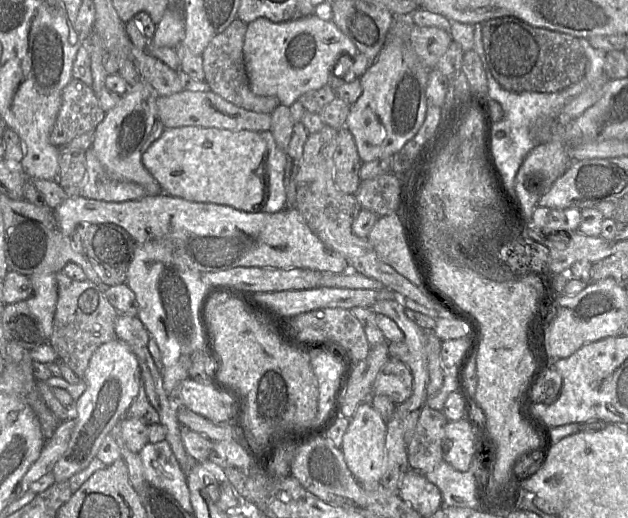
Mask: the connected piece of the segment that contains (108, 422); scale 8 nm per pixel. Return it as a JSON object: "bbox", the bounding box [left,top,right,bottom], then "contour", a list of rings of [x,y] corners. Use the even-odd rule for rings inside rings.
{"bbox":[53,338,140,482],"contour":[[[118,338],[96,349],[83,378],[87,387],[72,407],[75,426],[65,452],[53,467],[55,482],[68,481],[71,476],[89,466],[105,437],[126,417],[139,392],[140,370],[137,358],[130,347]]]}

